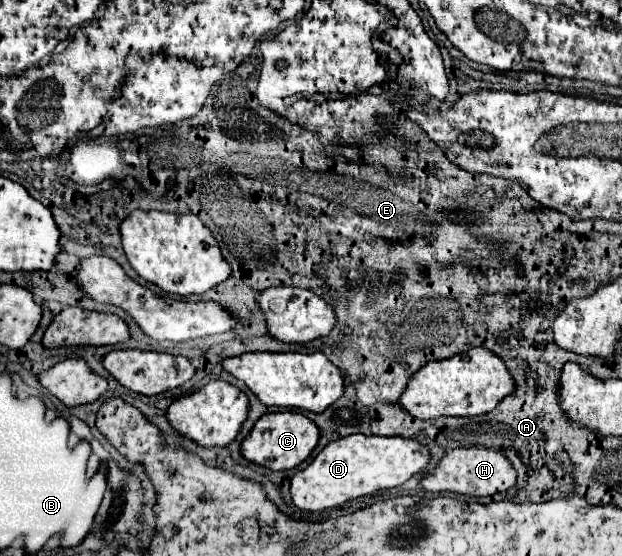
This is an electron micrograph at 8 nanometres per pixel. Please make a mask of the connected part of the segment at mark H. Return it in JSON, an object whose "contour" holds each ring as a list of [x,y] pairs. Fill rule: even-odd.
{"contour":[[[456,448],[444,454],[440,464],[434,468],[434,474],[422,478],[422,486],[434,488],[434,492],[456,492],[472,498],[490,498],[498,492],[506,492],[516,484],[516,470],[504,452],[490,448]]]}

